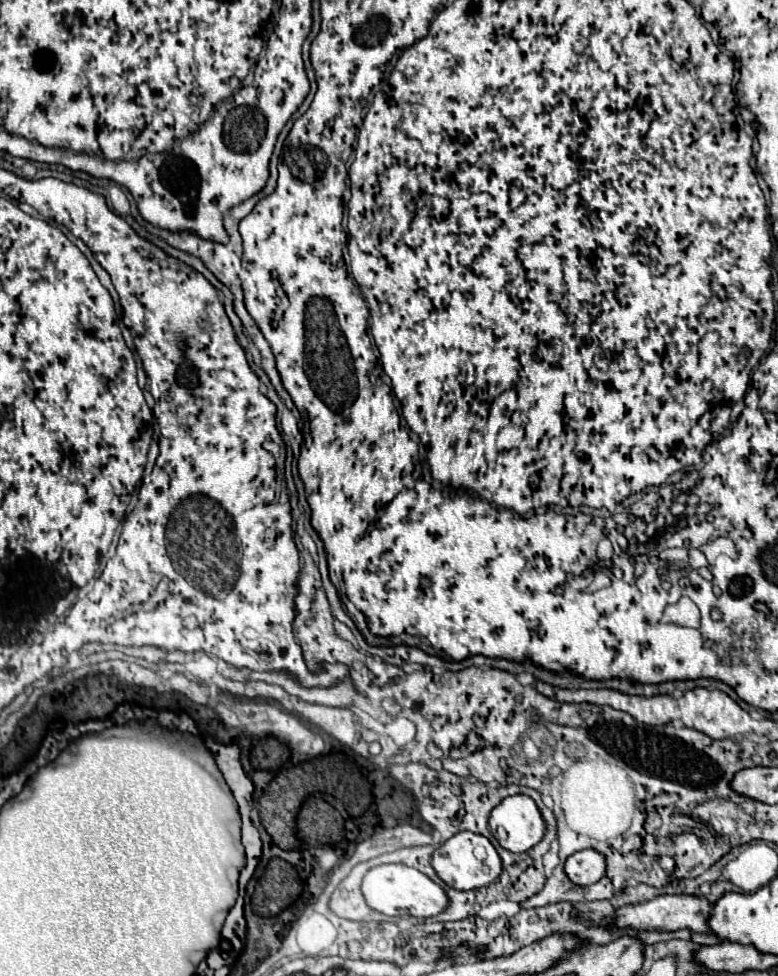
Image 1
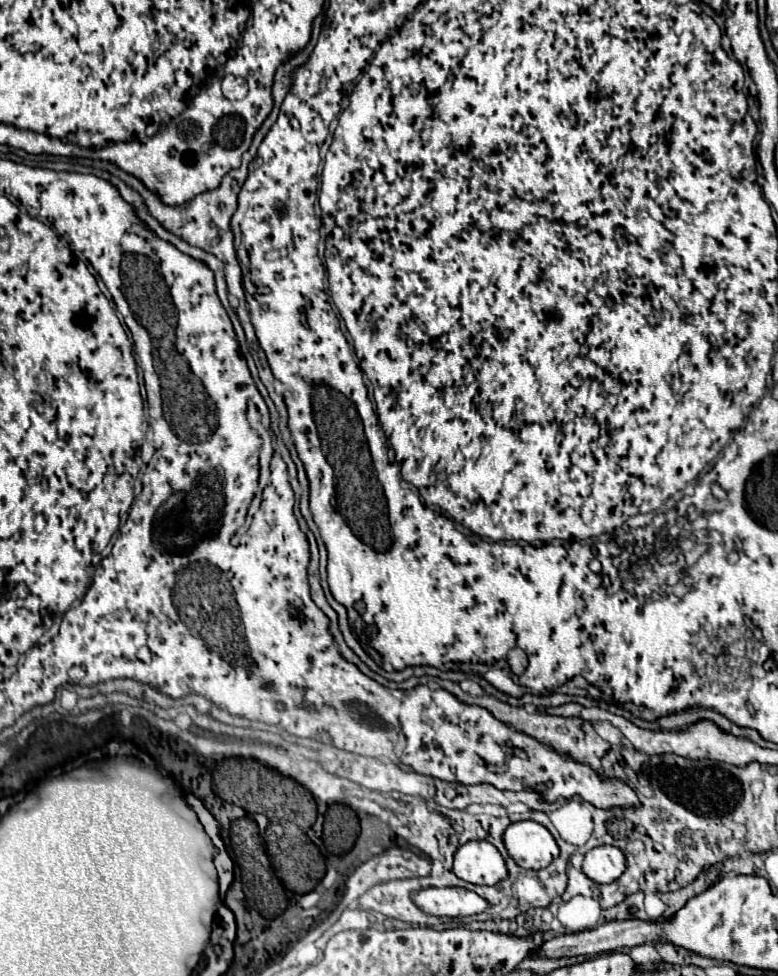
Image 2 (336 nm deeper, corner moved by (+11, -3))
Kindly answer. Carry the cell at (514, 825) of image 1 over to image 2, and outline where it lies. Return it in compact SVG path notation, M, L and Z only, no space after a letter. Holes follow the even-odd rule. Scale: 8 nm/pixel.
M537 821L511 823L503 833L503 843L509 857L523 869L543 869L559 855L553 835Z

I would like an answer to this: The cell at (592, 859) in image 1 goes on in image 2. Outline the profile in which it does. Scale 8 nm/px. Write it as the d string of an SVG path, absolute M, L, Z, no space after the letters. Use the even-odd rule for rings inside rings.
M601 845L585 853L581 871L595 883L611 883L625 871L625 855L611 845Z

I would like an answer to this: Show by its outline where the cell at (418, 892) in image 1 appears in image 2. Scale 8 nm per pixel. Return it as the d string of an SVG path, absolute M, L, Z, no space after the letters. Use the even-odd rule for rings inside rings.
M427 887L413 893L413 903L437 917L465 917L487 909L487 901L461 887Z

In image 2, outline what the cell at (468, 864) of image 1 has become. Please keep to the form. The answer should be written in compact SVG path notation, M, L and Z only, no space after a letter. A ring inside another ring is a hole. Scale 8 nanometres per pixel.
M467 841L455 853L453 873L475 885L495 885L507 877L507 867L491 843Z

